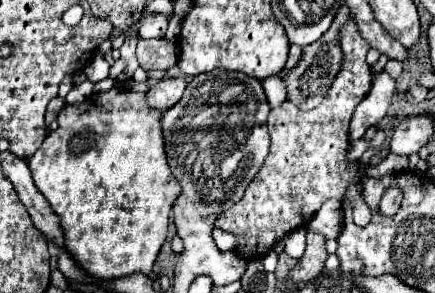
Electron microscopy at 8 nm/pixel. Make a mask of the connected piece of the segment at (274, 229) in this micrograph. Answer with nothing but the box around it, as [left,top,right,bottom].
[214,18,374,262]

